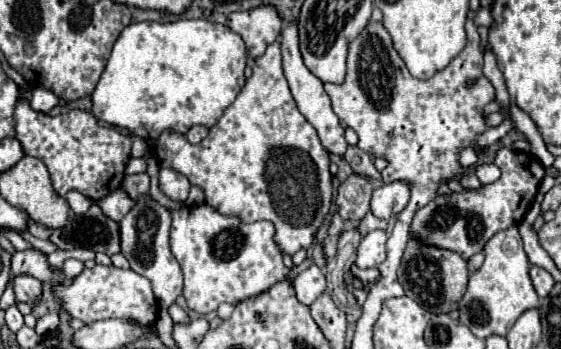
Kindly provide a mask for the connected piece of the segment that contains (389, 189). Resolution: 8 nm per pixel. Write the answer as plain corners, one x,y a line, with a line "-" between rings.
390,182
372,192
372,214
384,220
398,216
410,200
410,188
404,182

